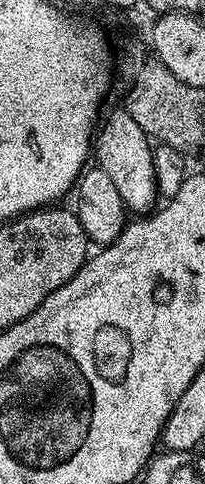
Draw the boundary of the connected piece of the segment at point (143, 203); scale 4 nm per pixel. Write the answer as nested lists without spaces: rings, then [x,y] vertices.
[[[118,106],[100,119],[94,137],[93,158],[103,172],[107,172],[118,189],[126,209],[133,214],[143,216],[152,211],[158,199],[157,177],[153,164],[154,147],[139,124],[131,118],[129,111]]]

